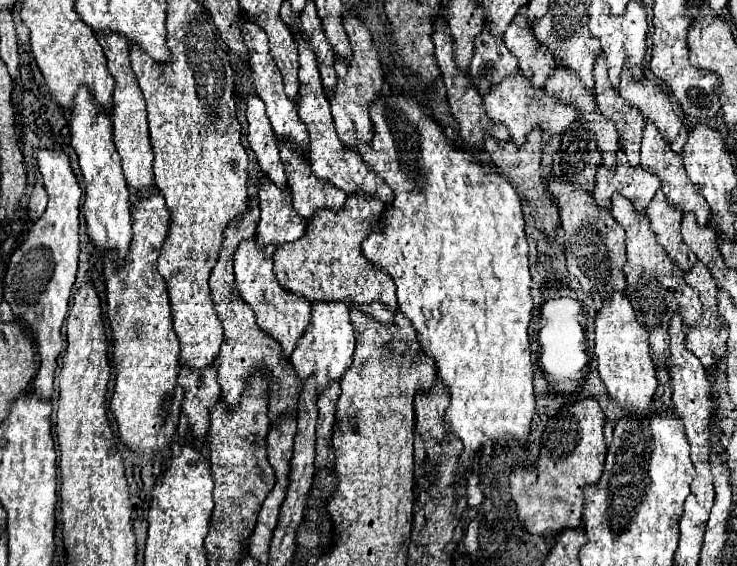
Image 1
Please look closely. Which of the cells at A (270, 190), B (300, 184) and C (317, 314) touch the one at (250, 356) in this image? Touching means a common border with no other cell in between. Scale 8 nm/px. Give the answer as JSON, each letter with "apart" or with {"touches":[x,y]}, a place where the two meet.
{"A":{"touches":[259,216]},"B":"apart","C":{"touches":[294,369]}}

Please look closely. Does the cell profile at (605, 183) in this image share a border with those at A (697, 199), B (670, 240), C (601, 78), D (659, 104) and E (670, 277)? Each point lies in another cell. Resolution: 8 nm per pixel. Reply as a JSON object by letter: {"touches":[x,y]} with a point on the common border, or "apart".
{"A":{"touches":[652,172]},"B":{"touches":[651,198]},"C":{"touches":[627,158]},"D":"apart","E":{"touches":[626,198]}}

